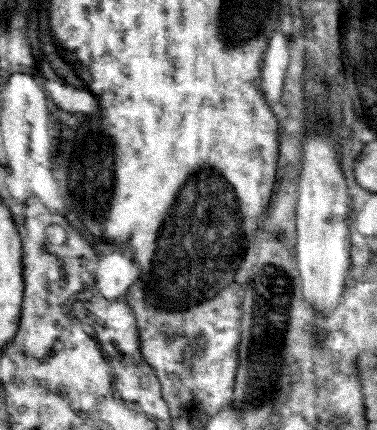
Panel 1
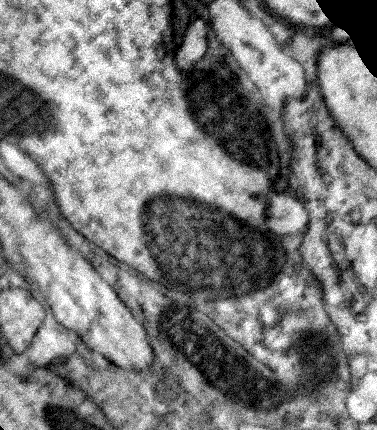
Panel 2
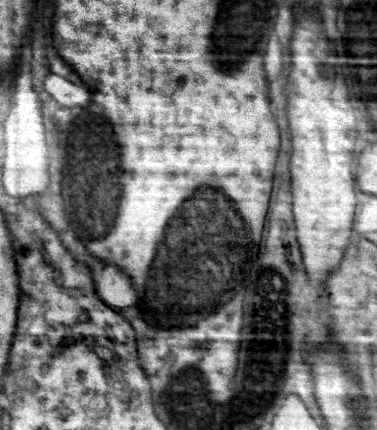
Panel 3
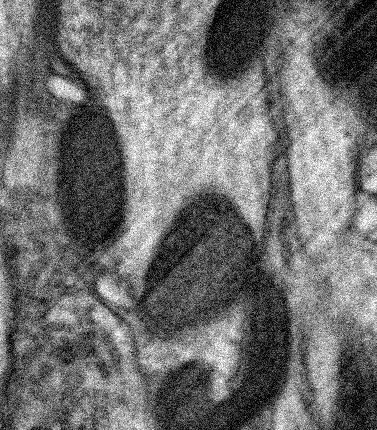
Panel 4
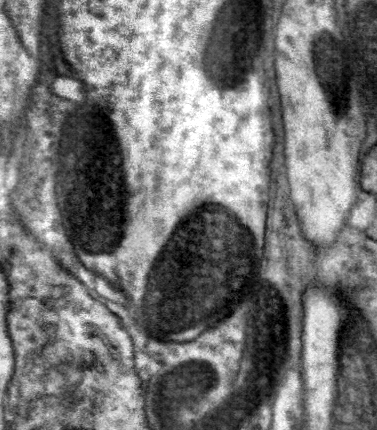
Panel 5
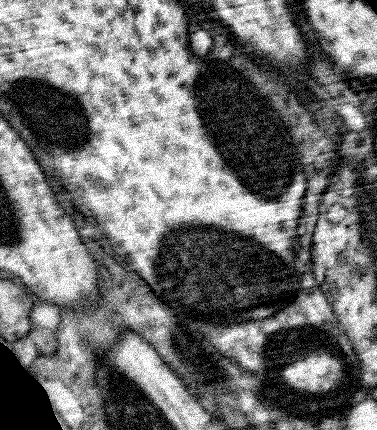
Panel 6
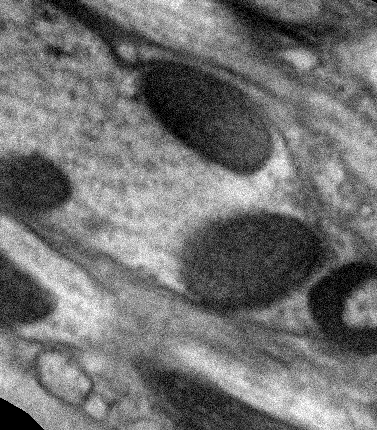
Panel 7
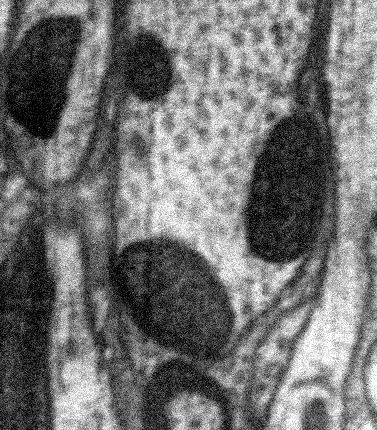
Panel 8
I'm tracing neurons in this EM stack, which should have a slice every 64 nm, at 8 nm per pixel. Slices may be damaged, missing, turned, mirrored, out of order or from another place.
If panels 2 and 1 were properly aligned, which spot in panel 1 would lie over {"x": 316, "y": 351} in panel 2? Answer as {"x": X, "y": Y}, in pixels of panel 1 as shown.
{"x": 188, "y": 401}

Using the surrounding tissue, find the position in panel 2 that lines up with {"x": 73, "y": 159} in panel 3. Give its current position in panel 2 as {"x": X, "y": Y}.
{"x": 234, "y": 96}

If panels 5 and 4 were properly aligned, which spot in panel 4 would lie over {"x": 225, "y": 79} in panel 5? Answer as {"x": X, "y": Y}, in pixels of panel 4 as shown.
{"x": 225, "y": 79}

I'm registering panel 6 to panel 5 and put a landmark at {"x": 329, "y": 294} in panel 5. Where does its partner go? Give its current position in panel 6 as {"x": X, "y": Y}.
{"x": 128, "y": 365}

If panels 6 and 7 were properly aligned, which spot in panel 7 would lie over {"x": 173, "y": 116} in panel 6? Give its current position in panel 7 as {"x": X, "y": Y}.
{"x": 133, "y": 132}

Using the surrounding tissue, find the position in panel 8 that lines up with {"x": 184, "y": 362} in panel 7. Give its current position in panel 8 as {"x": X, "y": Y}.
{"x": 55, "y": 277}

